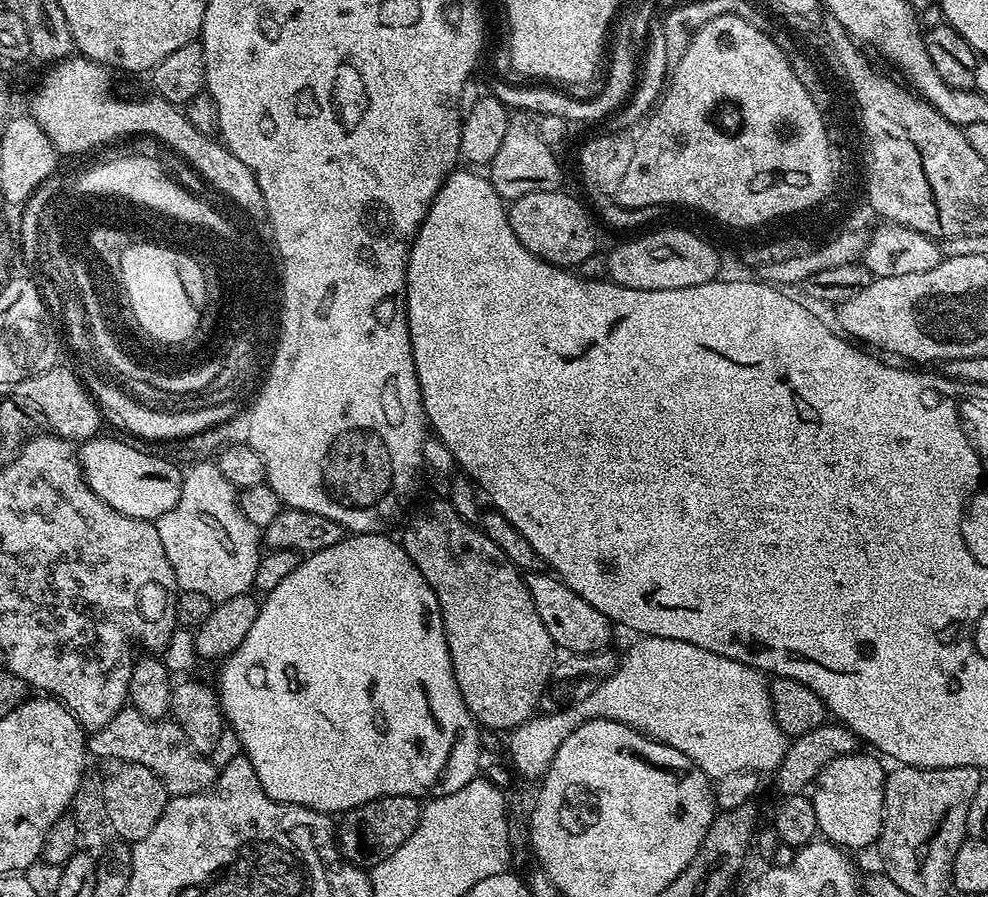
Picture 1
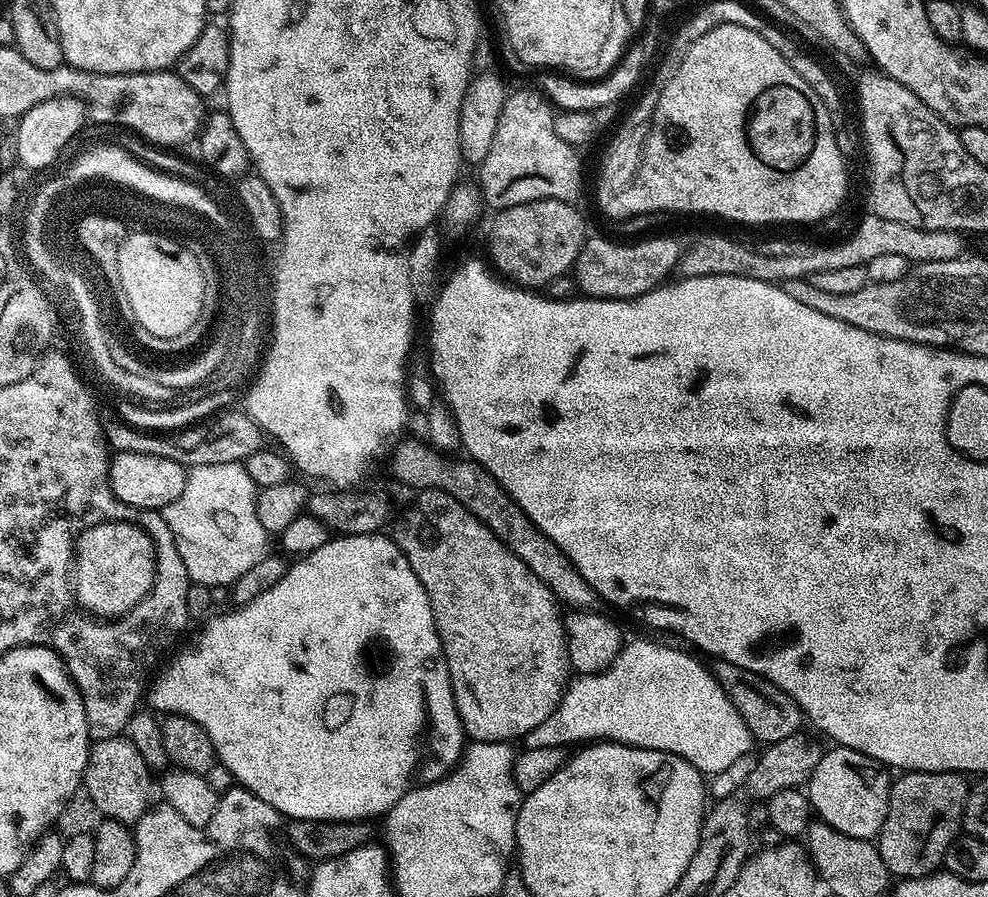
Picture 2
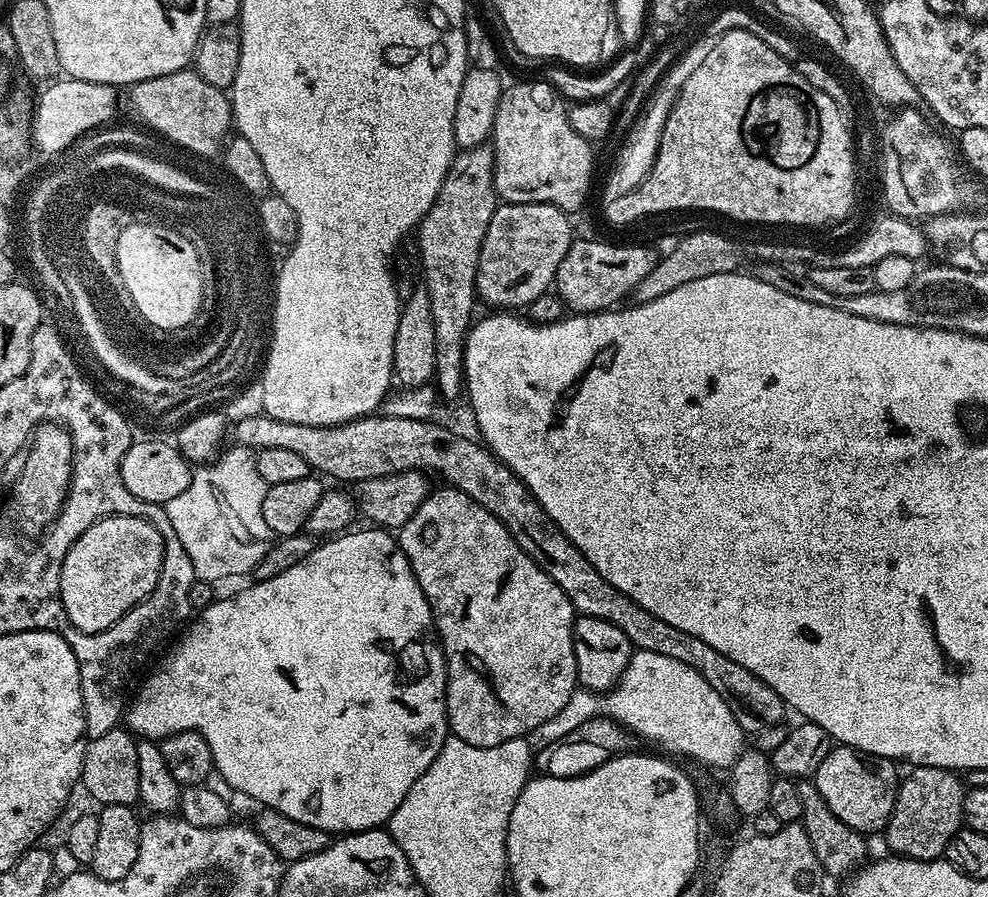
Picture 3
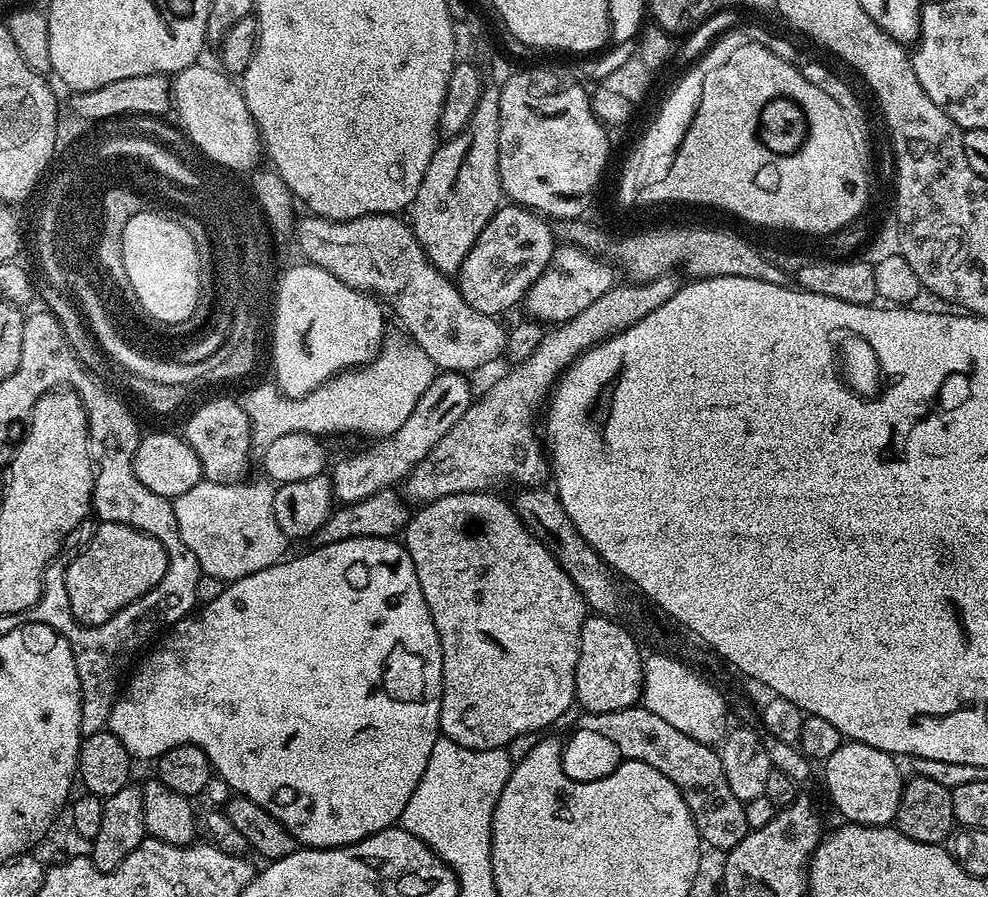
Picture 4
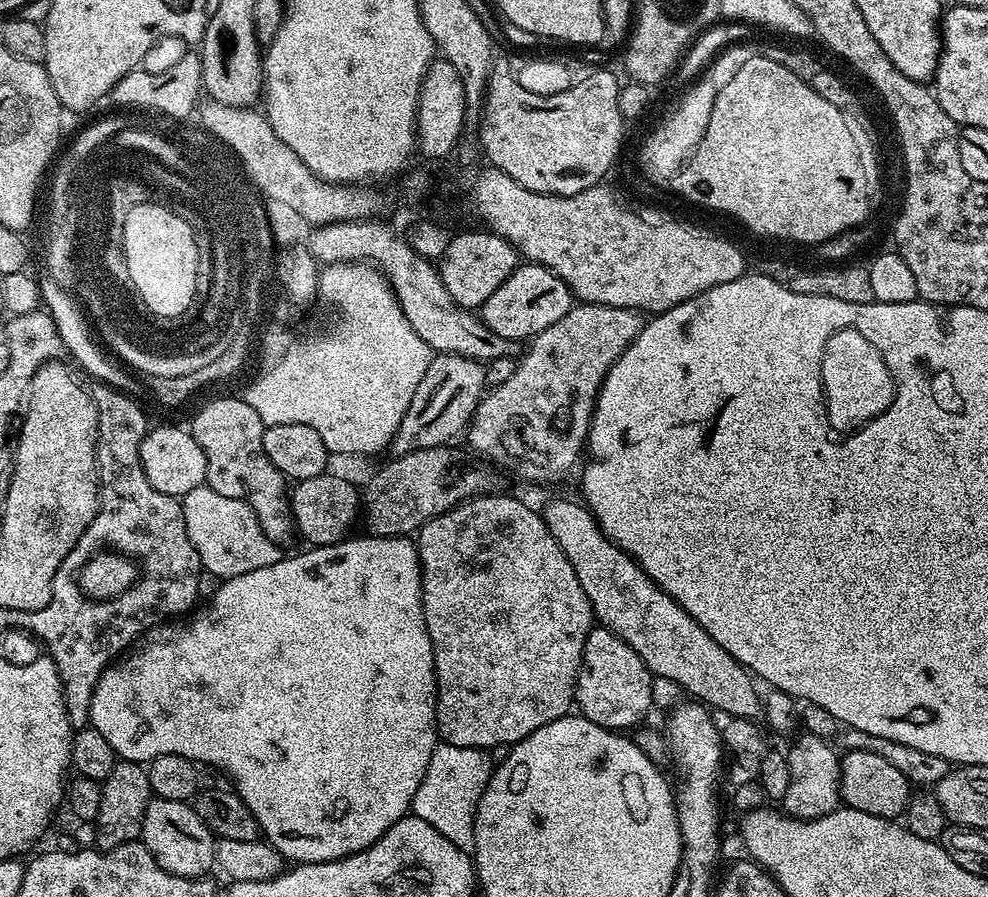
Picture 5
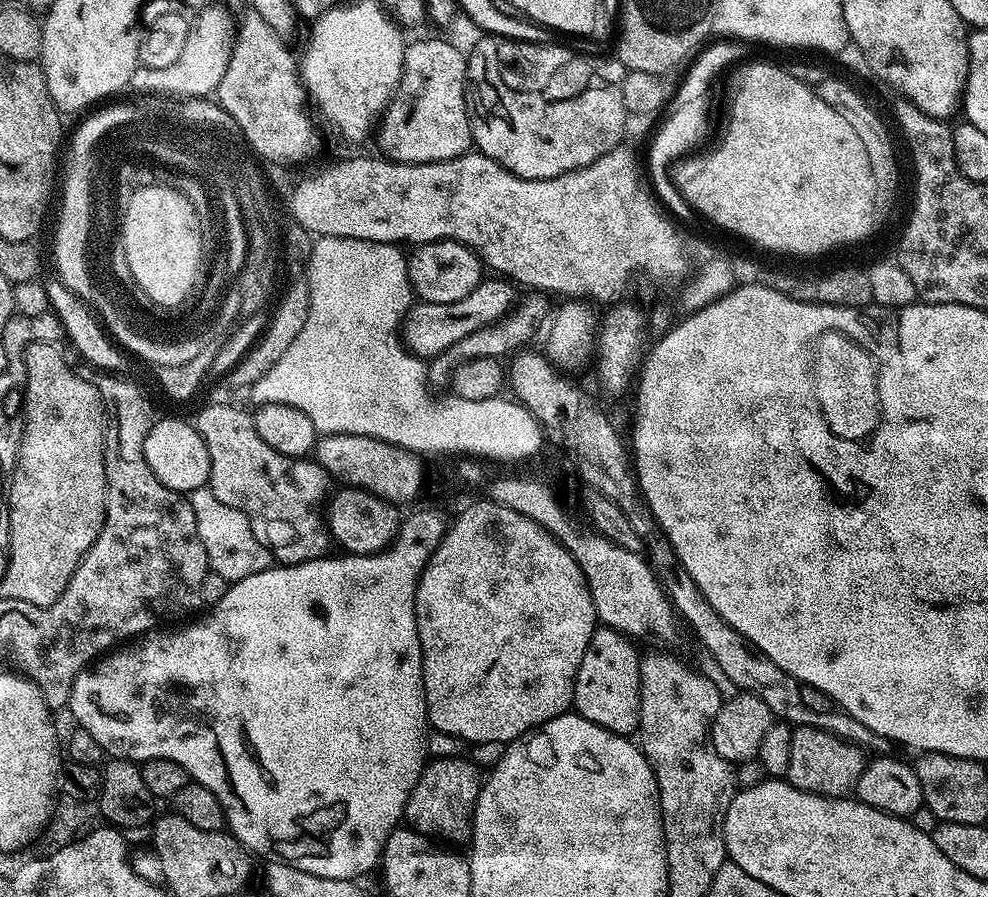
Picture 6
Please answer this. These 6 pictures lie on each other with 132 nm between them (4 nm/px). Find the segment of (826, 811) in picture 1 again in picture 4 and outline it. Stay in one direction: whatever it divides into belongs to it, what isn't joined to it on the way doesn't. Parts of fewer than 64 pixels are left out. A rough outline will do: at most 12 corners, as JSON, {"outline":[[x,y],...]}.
{"outline":[[842,742],[823,761],[847,823],[895,821],[906,780],[893,753]]}

